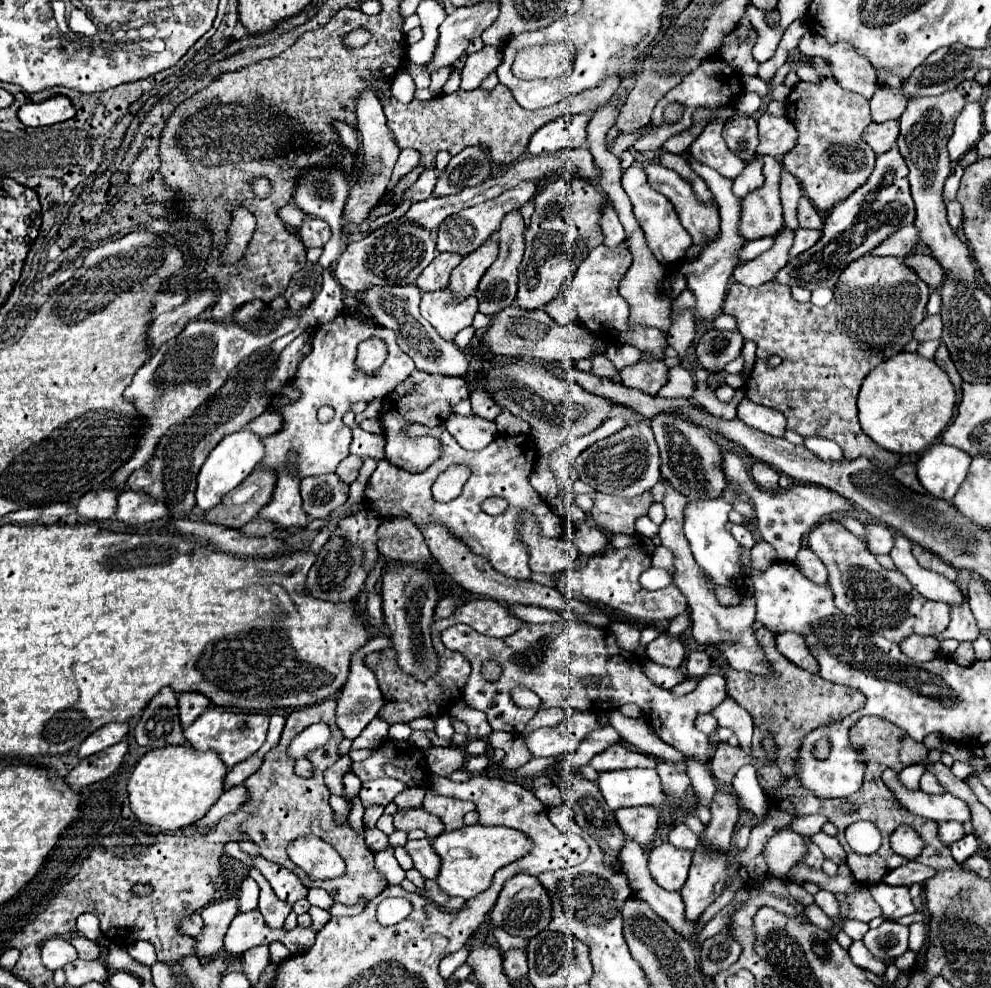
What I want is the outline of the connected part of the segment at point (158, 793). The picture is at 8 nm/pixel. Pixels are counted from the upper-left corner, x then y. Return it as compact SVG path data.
M165 746L147 752L135 766L127 792L131 810L141 824L157 826L161 830L179 830L201 820L207 810L225 792L225 776L229 768L217 758L213 750L195 750L191 746Z

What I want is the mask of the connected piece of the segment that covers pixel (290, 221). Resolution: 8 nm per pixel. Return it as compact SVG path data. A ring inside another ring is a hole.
M287 204L285 208L281 208L279 210L279 216L281 216L281 220L291 228L291 230L297 230L299 228L299 224L307 218L303 212L299 212L299 208L295 208L293 204Z

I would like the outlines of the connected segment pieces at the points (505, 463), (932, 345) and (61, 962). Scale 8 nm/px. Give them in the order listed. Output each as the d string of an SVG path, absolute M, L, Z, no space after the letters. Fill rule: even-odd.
M435 426L435 428L425 428L429 436L439 438L443 444L443 454L439 460L429 466L421 474L409 474L387 460L381 460L367 484L365 498L371 504L373 510L377 510L381 516L405 516L411 518L417 526L427 524L427 522L441 522L445 524L457 538L461 538L471 550L477 554L485 556L491 566L511 578L517 580L529 580L531 570L527 566L529 554L525 544L517 536L517 518L521 512L529 510L545 536L549 538L563 538L563 520L551 512L547 502L541 500L541 496L535 492L535 488L529 484L529 474L533 470L535 458L537 458L537 448L535 442L529 434L519 434L519 436L497 436L487 448L479 452L467 452L459 448L457 440L447 432L445 426ZM453 462L465 462L471 468L471 478L465 482L463 492L453 498L451 502L435 502L431 494L431 484L435 482L437 474L443 472L449 464ZM489 496L501 496L505 498L507 510L499 516L489 516L481 510L481 502Z
M927 340L927 342L921 342L919 348L917 348L917 354L925 356L925 358L933 358L939 346L941 346L941 340Z
M51 938L43 946L43 964L49 970L63 968L65 964L73 962L77 958L77 952L73 950L71 942L65 938Z

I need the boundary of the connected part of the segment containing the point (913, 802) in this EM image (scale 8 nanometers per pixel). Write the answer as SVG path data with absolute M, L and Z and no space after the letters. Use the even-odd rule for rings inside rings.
M885 770L883 772L883 782L885 786L893 792L893 796L901 802L901 806L905 806L909 812L935 820L935 822L947 822L947 820L957 820L957 822L969 822L971 820L971 812L969 806L963 804L963 800L955 798L953 794L945 792L943 796L929 796L925 792L921 792L921 788L917 790L907 790L901 780L899 774L895 770Z

